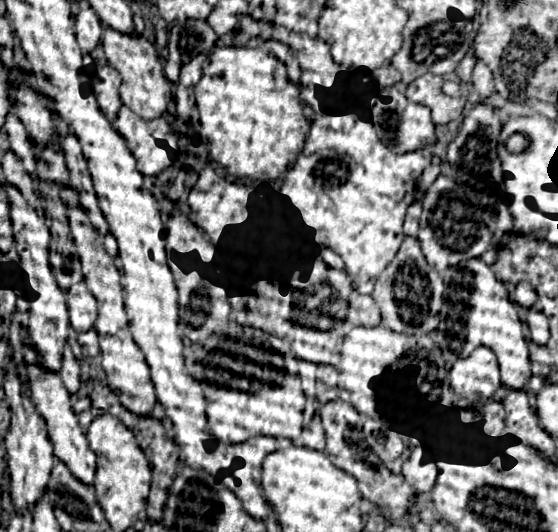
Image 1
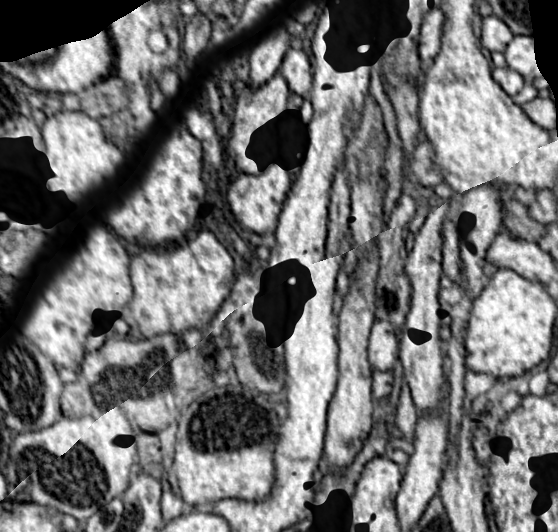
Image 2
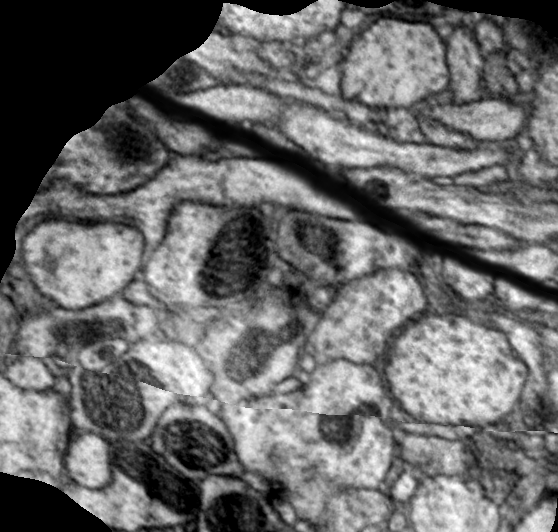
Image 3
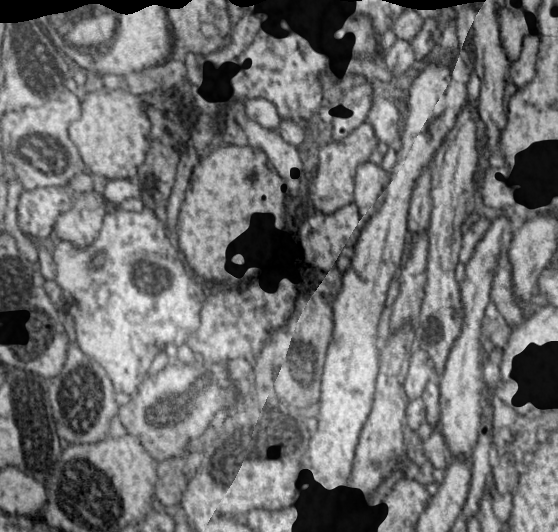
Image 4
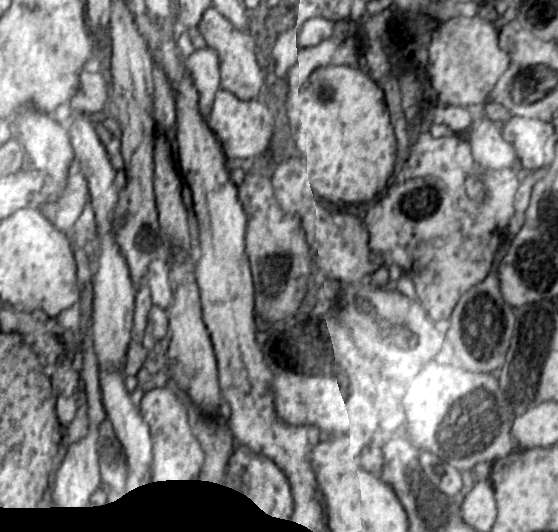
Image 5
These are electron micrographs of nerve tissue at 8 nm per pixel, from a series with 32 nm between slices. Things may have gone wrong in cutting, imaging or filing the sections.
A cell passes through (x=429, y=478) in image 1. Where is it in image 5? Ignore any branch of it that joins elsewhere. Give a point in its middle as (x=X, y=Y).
(x=479, y=509)

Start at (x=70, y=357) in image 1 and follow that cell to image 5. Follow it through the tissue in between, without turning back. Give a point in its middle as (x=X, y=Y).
(x=135, y=356)

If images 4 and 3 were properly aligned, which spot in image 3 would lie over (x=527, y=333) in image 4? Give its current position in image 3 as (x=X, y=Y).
(x=413, y=93)

